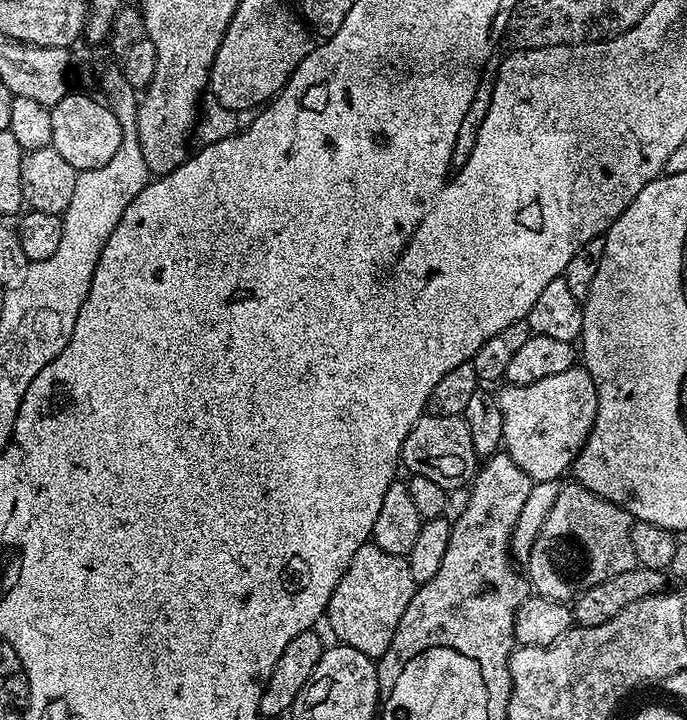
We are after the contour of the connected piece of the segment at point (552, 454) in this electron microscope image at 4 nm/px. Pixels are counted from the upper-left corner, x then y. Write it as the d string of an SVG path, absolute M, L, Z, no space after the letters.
M574 366L570 370L562 370L562 374L554 374L550 378L541 378L539 382L530 382L526 386L508 384L498 395L498 409L501 414L501 441L503 451L507 452L518 467L533 482L542 480L559 481L563 472L571 469L581 445L584 444L592 422L596 417L596 387L592 384L590 374L583 366Z

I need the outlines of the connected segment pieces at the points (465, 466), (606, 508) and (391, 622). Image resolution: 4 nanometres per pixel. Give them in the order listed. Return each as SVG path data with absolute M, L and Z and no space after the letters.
M425 414L418 422L414 422L410 434L406 434L400 450L400 464L403 471L405 468L405 473L430 478L430 482L451 490L463 488L469 483L470 477L477 471L478 458L469 442L469 434L461 417Z
M569 482L565 488L561 487L546 518L540 523L534 542L528 548L526 580L532 583L531 591L535 595L545 596L547 600L568 602L590 586L598 586L598 582L606 582L606 578L614 578L614 574L628 571L634 564L628 542L629 527L629 517L617 504L595 496L589 488L575 482Z
M366 543L350 558L338 586L334 586L334 594L330 594L328 628L339 643L358 650L361 656L382 657L417 587L410 578L405 557L386 554L376 544Z

